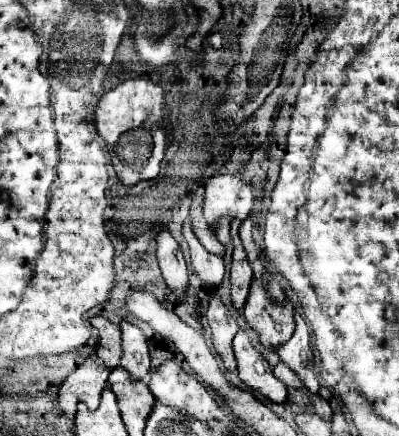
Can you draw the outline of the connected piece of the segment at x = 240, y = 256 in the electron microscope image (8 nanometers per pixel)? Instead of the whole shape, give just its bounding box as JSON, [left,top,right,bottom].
[231,221,253,313]

